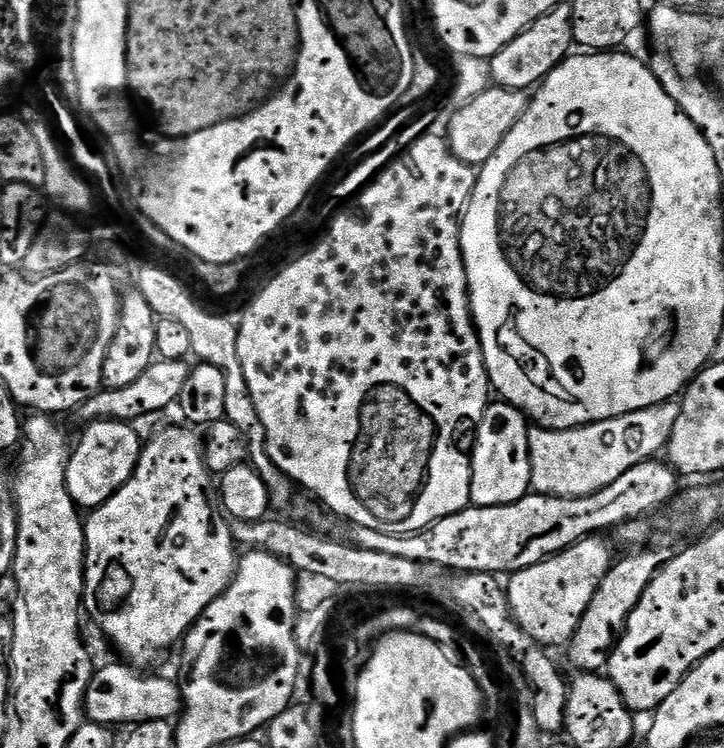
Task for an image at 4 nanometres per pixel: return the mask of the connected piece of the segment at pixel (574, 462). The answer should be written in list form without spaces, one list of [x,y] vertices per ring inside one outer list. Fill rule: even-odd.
[[[676,402],[655,404],[637,412],[631,412],[618,418],[603,420],[597,424],[587,424],[581,428],[554,430],[539,426],[529,427],[529,464],[532,471],[531,491],[542,496],[558,498],[582,498],[610,486],[626,474],[634,466],[659,457],[668,447],[668,439],[674,430],[674,422],[678,422],[680,405]]]

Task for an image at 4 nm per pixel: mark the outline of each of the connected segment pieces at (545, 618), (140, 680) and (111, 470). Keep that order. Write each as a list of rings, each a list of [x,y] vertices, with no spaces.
[[[600,534],[587,536],[548,560],[511,573],[509,580],[512,581],[507,581],[506,591],[513,617],[518,626],[539,645],[567,645],[574,630],[578,630],[590,600],[594,598],[598,586],[602,586],[602,578],[606,578],[614,563],[612,548],[604,539]]]
[[[127,663],[104,664],[93,671],[90,686],[84,695],[84,714],[91,723],[128,724],[135,726],[142,722],[172,720],[182,711],[182,688],[178,683],[164,676],[139,676],[135,667]]]
[[[94,420],[87,427],[88,429],[81,434],[80,441],[77,444],[75,441],[71,449],[66,470],[66,486],[70,490],[70,498],[77,506],[91,510],[101,508],[135,474],[142,451],[142,439],[140,440],[139,434],[132,429],[135,427],[131,423],[122,420]]]

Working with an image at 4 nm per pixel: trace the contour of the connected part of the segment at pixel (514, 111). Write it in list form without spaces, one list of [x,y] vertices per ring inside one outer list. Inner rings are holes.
[[[489,86],[466,106],[456,108],[453,111],[452,121],[448,124],[448,132],[446,131],[446,139],[452,147],[453,154],[462,162],[473,166],[486,163],[494,154],[494,150],[498,150],[506,134],[510,134],[518,118],[522,118],[522,114],[528,108],[529,99],[527,91],[519,92],[509,88]]]

